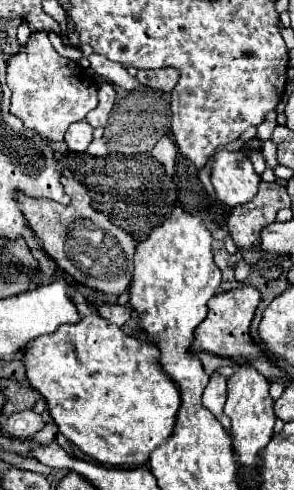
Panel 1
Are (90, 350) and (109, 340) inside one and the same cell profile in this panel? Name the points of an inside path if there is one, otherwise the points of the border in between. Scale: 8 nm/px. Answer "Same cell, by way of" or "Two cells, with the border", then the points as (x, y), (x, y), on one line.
Same cell, by way of (103, 352)

